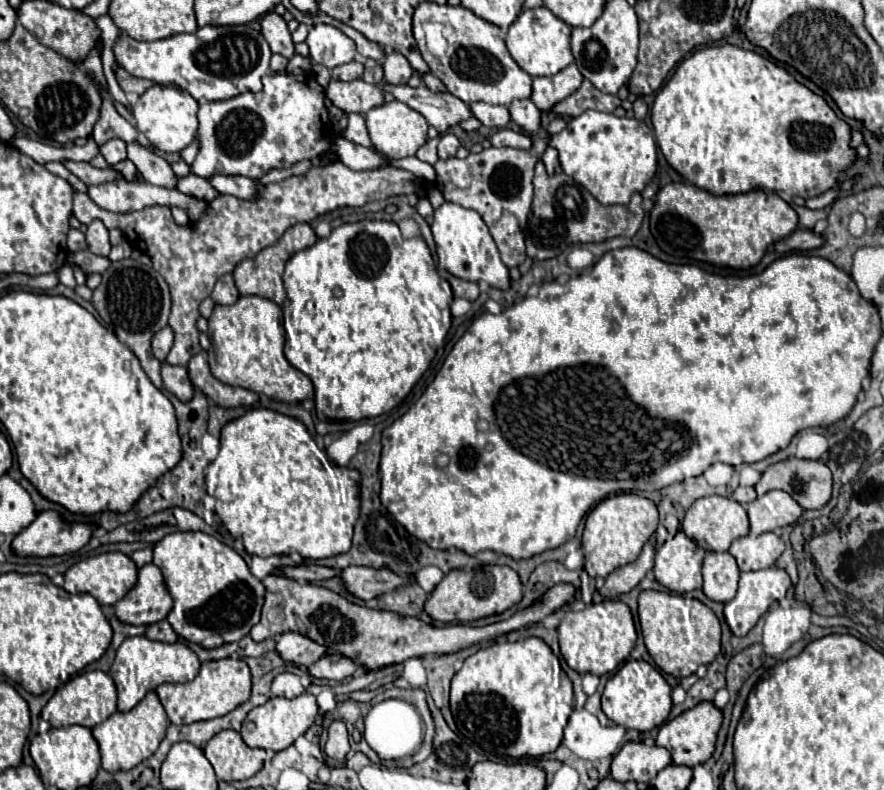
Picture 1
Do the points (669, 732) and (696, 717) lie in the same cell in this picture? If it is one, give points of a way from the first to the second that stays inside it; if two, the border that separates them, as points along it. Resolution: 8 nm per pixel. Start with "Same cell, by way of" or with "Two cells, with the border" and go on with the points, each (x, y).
Same cell, by way of (682, 724)

